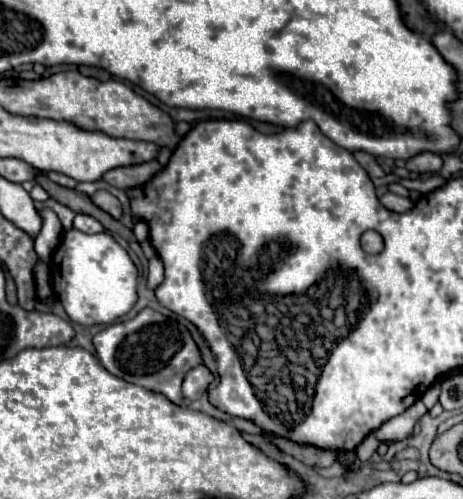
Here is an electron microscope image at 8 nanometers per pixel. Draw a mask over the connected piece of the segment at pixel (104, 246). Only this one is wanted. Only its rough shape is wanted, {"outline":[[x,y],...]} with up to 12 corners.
{"outline":[[67,230],[51,258],[71,322],[137,302],[137,266],[109,232]]}

